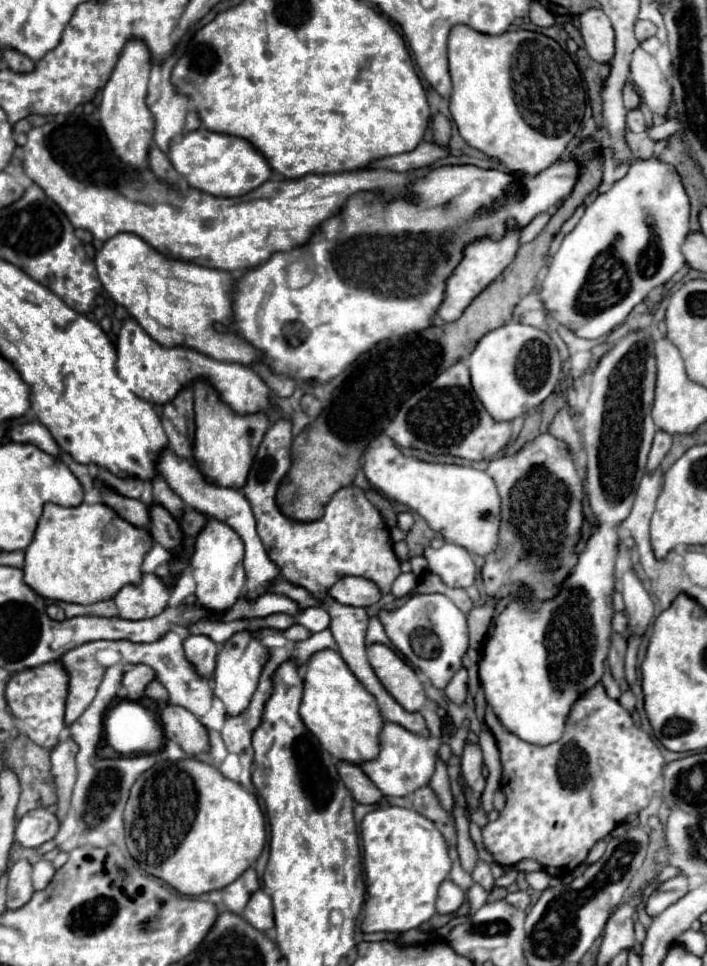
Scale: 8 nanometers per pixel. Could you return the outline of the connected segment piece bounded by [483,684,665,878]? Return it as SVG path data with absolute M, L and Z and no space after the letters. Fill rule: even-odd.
M601 684L591 688L591 692L575 702L567 718L563 738L549 746L535 746L519 740L499 724L491 708L487 708L485 722L495 734L501 752L501 790L507 796L507 804L499 818L483 828L483 842L493 854L495 862L501 866L513 866L523 858L533 858L549 876L561 878L573 874L573 870L585 862L597 840L605 838L629 814L637 814L649 804L655 794L655 782L661 778L665 768L665 760L657 744L647 732L633 724L629 712L621 708L617 700L611 700Z

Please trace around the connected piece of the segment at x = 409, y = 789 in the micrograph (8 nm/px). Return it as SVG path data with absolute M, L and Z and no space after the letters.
M387 722L381 732L379 758L365 762L361 768L385 796L409 796L429 784L435 772L435 764L439 760L439 746L443 742L443 738L437 738L433 734L415 734L399 724Z

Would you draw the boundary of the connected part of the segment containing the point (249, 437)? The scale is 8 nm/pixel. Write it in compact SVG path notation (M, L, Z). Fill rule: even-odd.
M205 378L195 380L193 396L195 396L195 422L197 422L193 452L195 452L197 468L207 476L207 480L211 484L241 490L247 480L247 472L249 472L249 466L257 452L257 446L269 428L267 414L263 410L253 412L253 414L233 412L219 398L217 390Z

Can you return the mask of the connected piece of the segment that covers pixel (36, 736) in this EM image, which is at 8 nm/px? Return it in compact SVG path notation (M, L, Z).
M59 660L41 664L37 668L27 668L21 672L15 672L5 688L5 700L9 712L25 722L25 734L43 748L53 748L61 732L65 728L65 700L67 700L67 684L69 676L63 672L63 664Z

